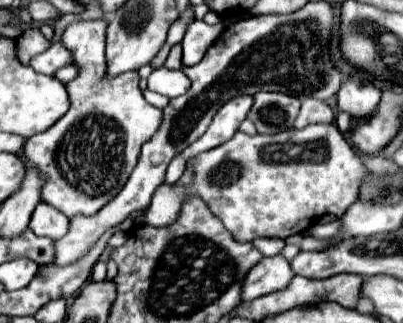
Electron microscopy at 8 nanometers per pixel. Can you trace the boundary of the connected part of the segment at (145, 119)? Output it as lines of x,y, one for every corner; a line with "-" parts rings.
78,21
66,27
62,35
62,45
72,53
72,65
78,67
78,77
66,85
70,95
68,113
58,119
48,131
30,137
24,145
24,157
38,167
38,173
44,179
42,201
62,211
66,217
76,213
94,215
108,201
112,201
124,187
132,169
136,167
140,147
158,131
162,123
162,111
150,105
140,89
138,71
122,73
113,79
106,79
106,21

